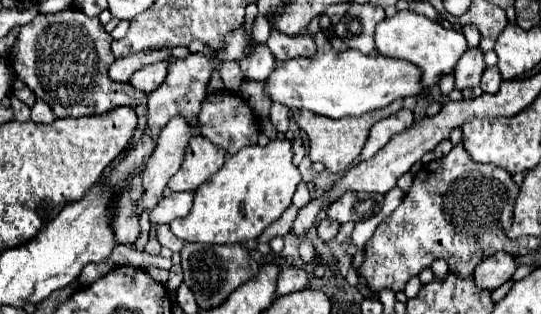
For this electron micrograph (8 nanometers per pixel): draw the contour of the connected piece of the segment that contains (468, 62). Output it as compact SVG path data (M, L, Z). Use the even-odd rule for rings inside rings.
M468 49L456 63L454 75L456 75L456 89L470 89L470 87L478 87L480 85L480 77L482 71L486 69L484 65L484 55L482 51L476 49Z

